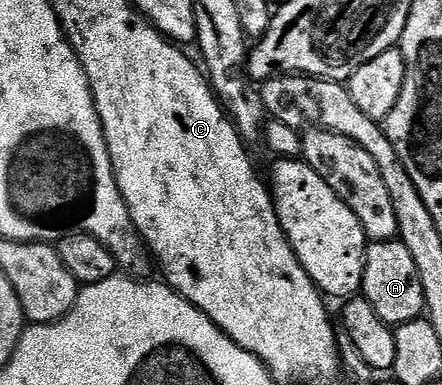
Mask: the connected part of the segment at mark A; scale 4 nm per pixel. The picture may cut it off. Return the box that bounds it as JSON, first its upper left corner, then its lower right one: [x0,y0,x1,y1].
[362,242,425,326]

